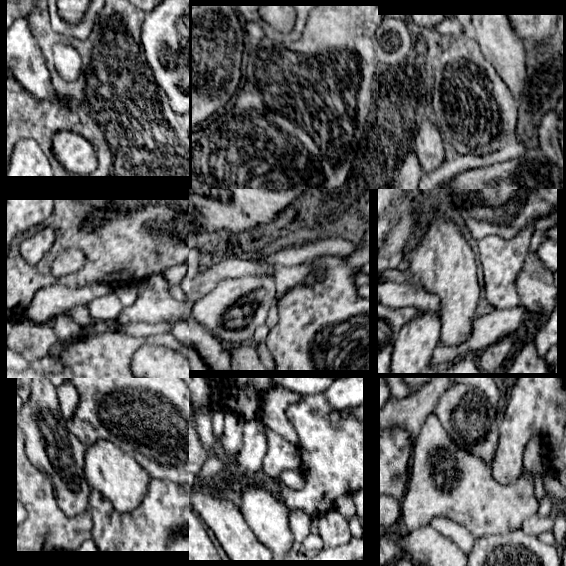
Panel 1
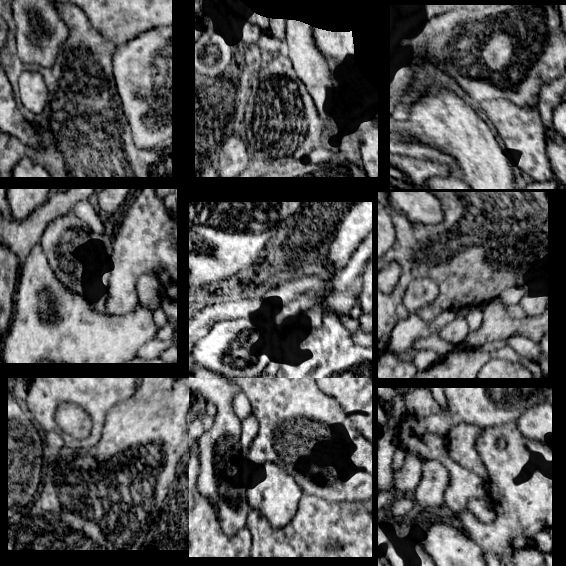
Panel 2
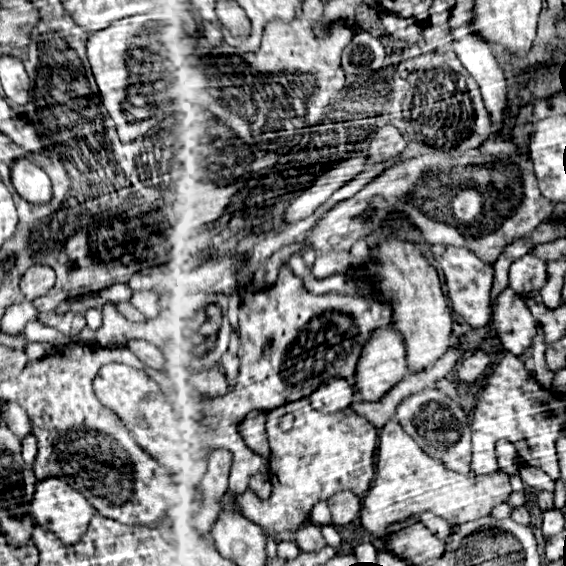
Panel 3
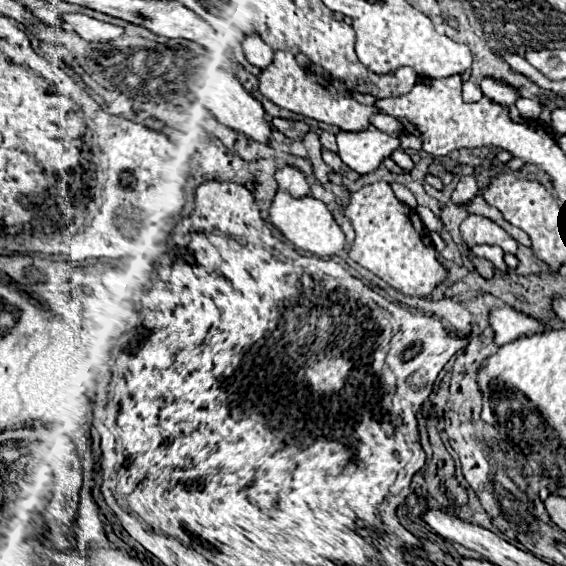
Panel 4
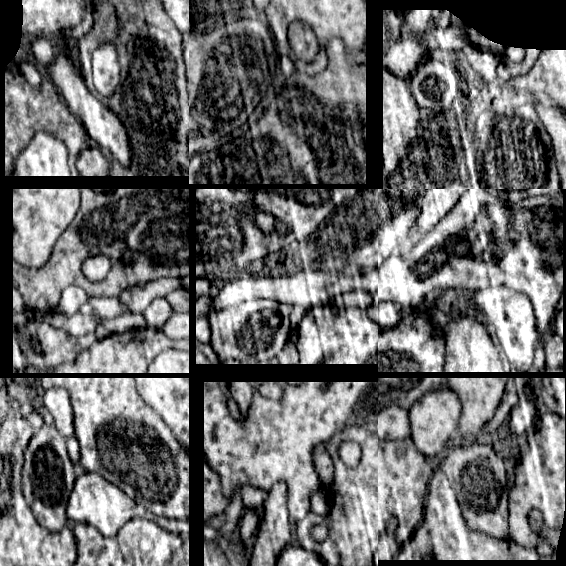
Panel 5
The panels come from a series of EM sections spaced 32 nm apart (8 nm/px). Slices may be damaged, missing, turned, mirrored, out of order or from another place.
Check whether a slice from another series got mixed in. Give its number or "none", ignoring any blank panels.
4

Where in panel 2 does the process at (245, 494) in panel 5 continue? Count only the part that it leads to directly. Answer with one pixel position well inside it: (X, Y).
(406, 479)

